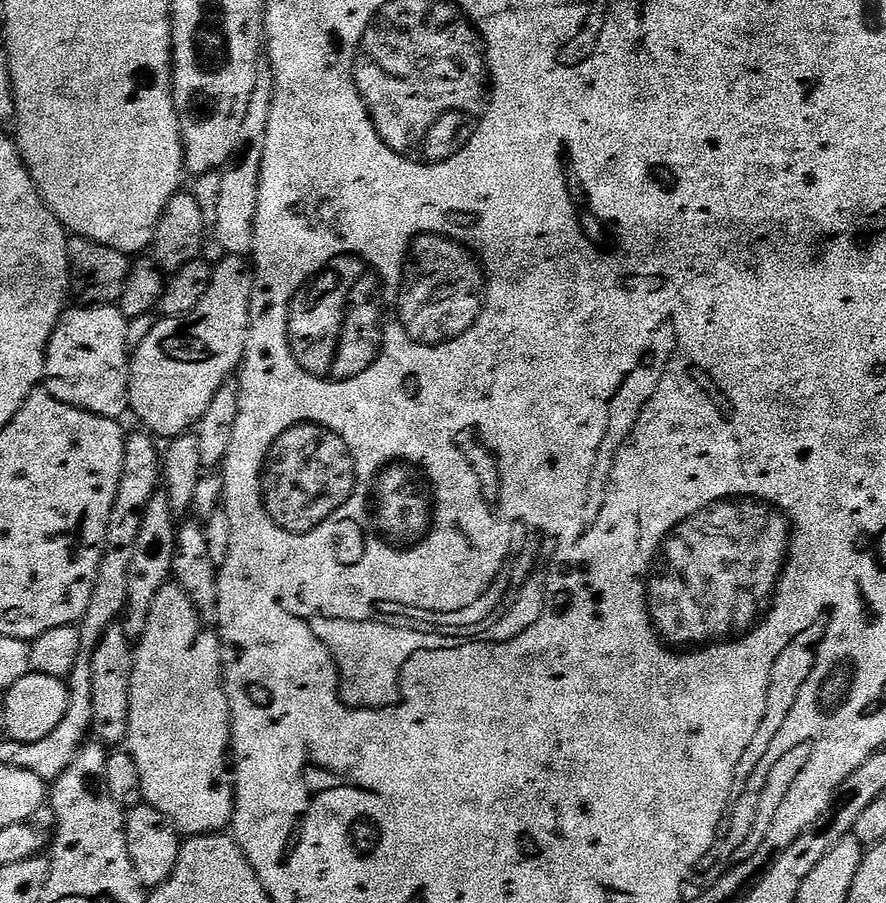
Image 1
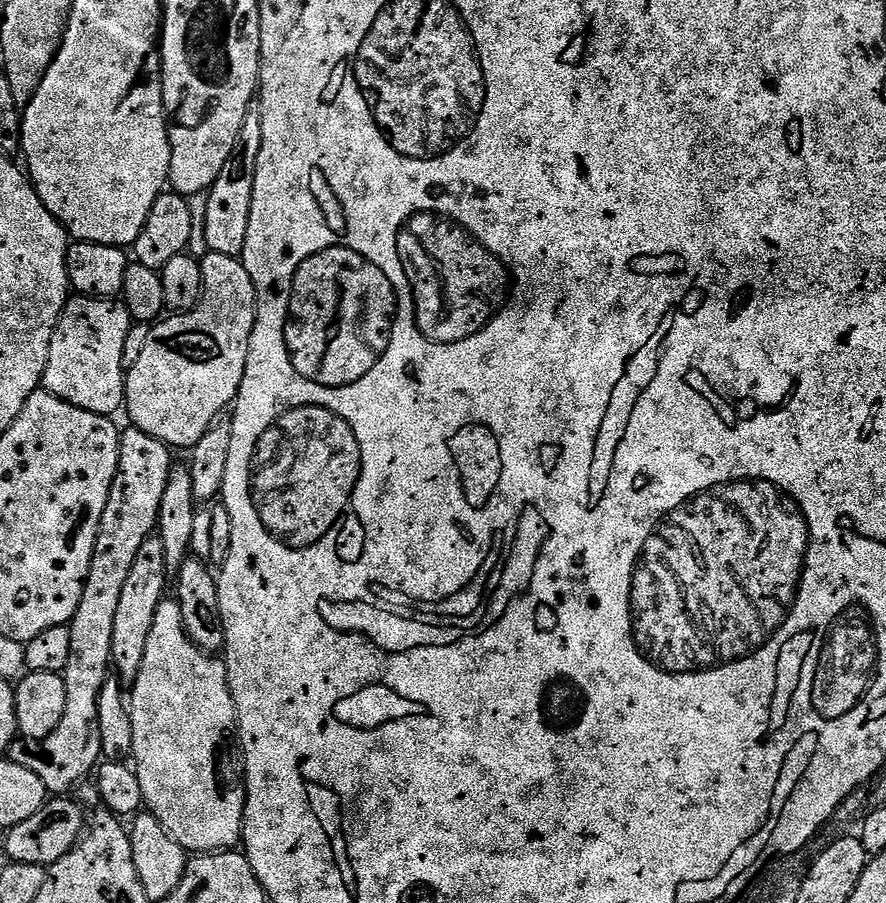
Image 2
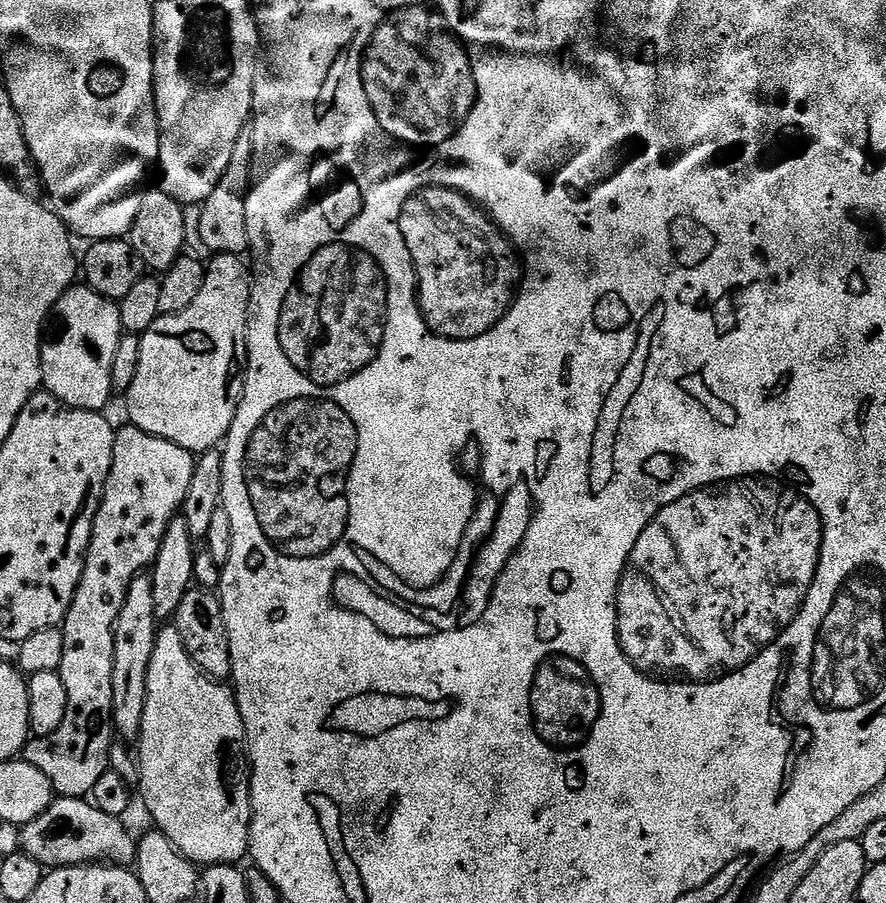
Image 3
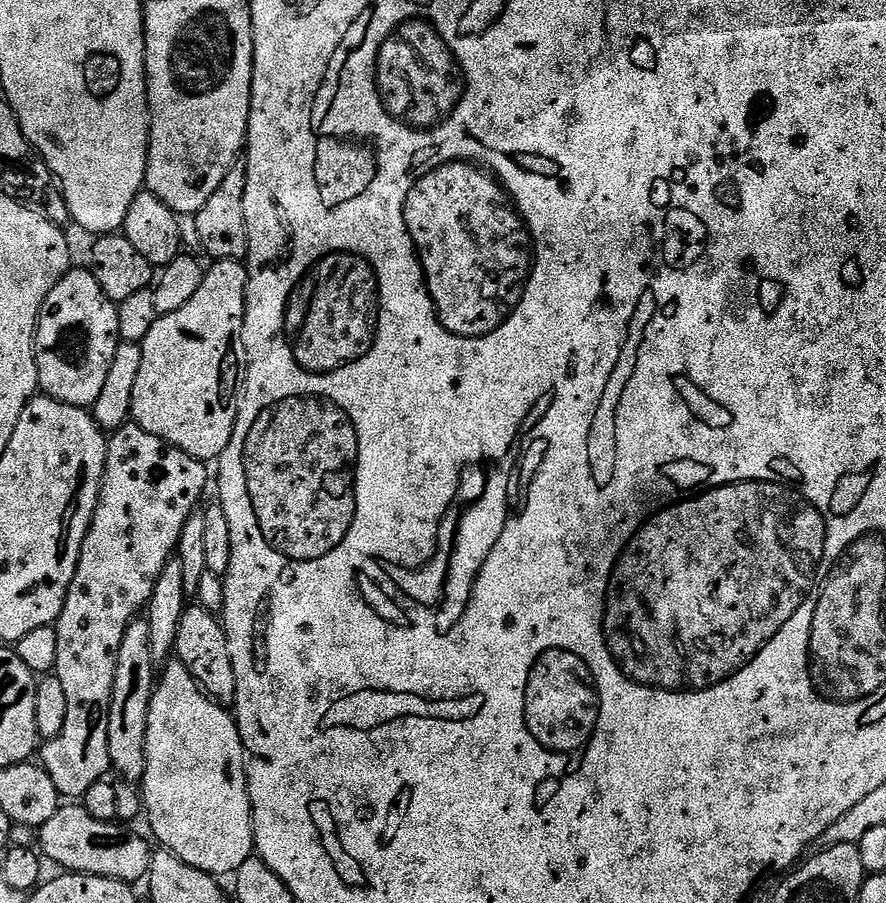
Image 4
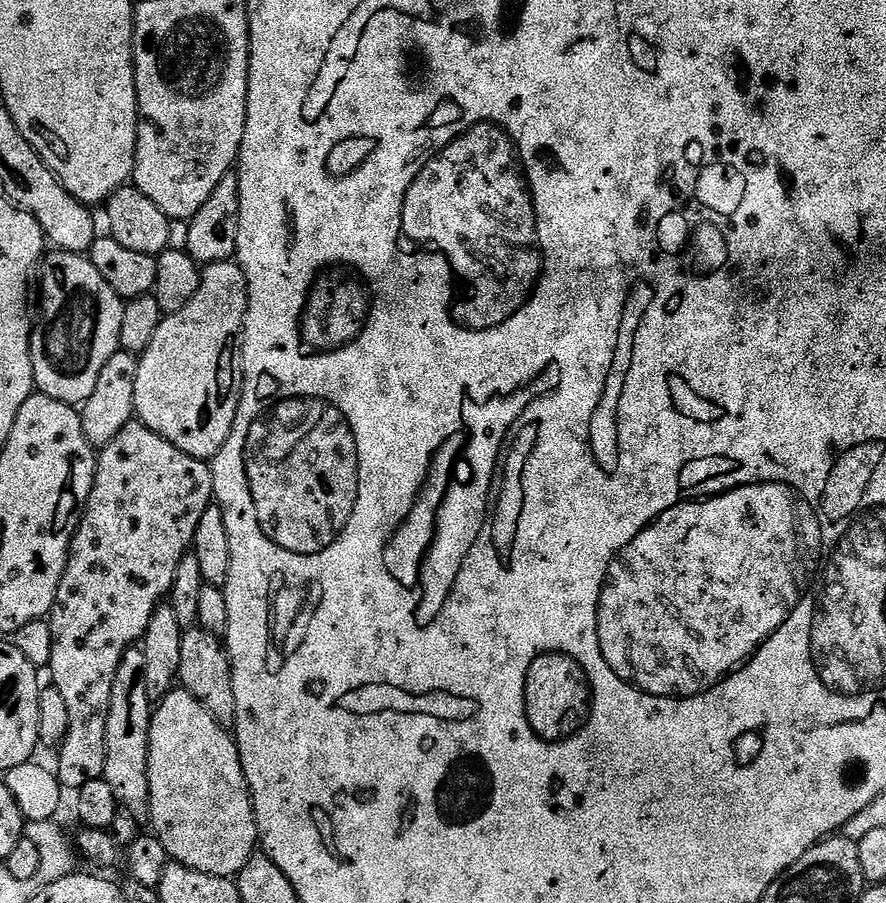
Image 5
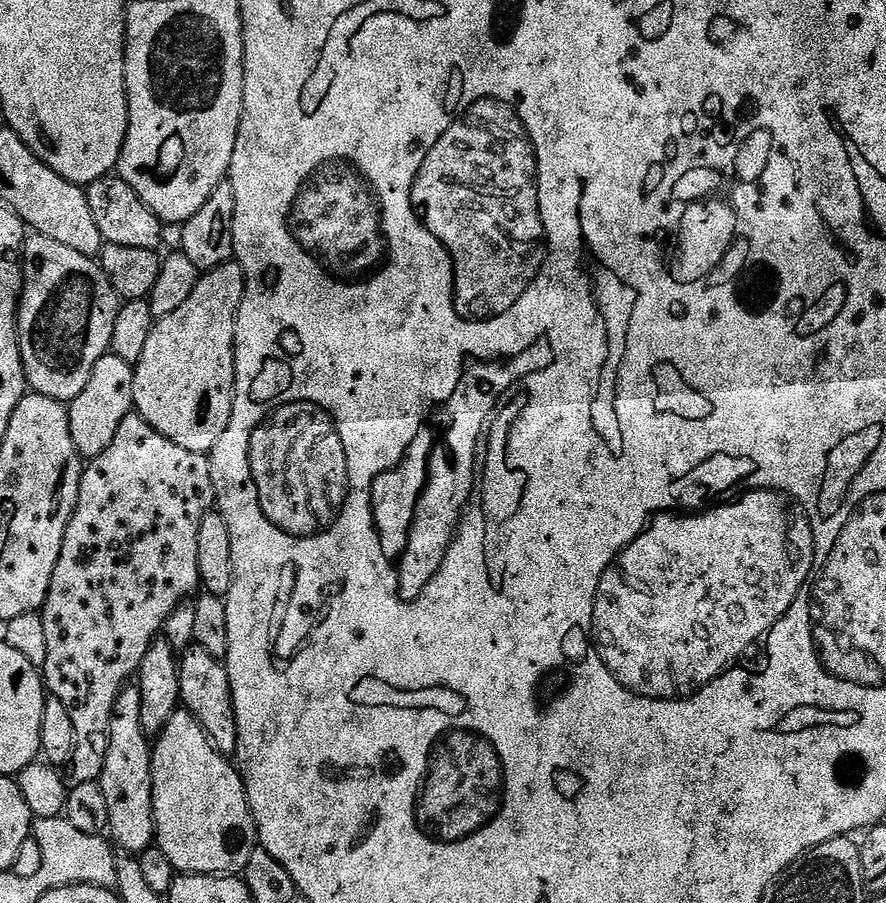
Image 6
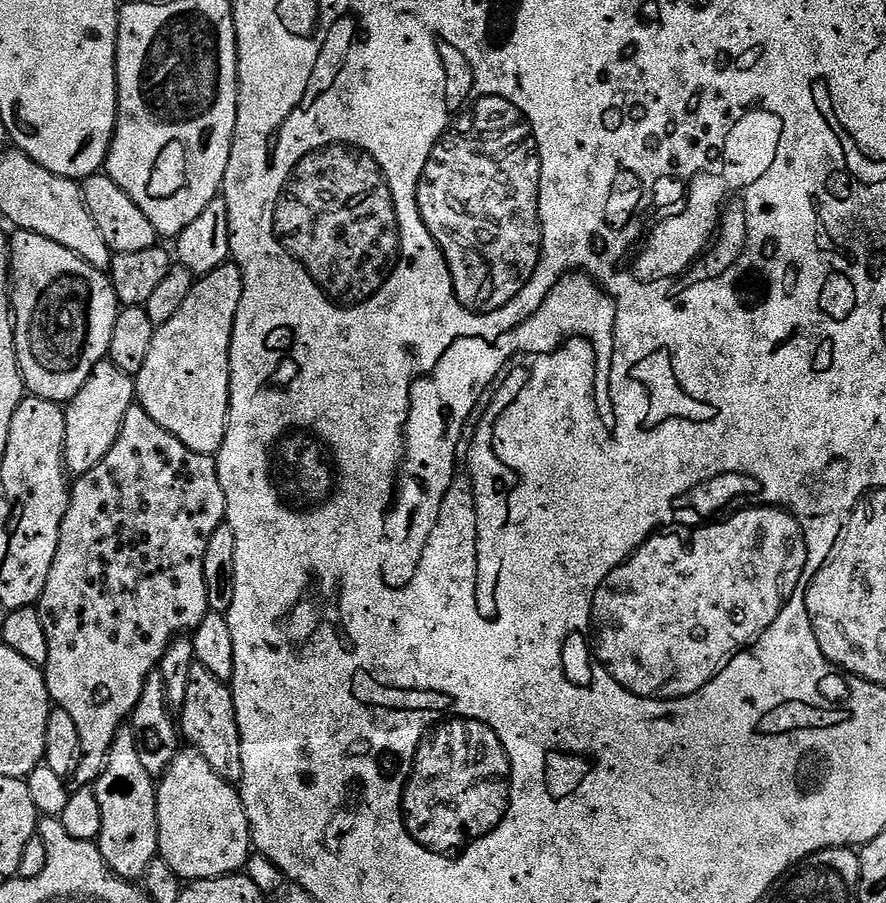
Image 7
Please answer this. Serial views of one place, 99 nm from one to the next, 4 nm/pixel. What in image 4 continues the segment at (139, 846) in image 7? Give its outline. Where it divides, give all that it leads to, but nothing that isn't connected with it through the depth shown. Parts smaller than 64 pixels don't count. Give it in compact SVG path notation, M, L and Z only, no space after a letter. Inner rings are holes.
M137 618L126 630L122 646L118 646L118 662L114 674L114 690L110 706L110 762L128 782L140 782L146 770L146 726L148 703L152 700L154 685L158 680L158 662L150 646L150 626L147 619Z

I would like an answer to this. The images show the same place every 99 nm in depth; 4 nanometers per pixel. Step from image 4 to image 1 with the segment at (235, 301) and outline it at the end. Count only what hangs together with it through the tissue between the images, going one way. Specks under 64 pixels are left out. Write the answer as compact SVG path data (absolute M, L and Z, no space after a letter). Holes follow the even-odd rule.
M225 255L214 264L212 281L202 302L193 312L183 316L164 316L152 325L150 334L135 345L128 365L128 402L131 411L145 424L149 433L171 438L191 433L199 424L202 414L227 380L243 365L248 352L248 336L252 332L254 303L254 272L243 256Z

